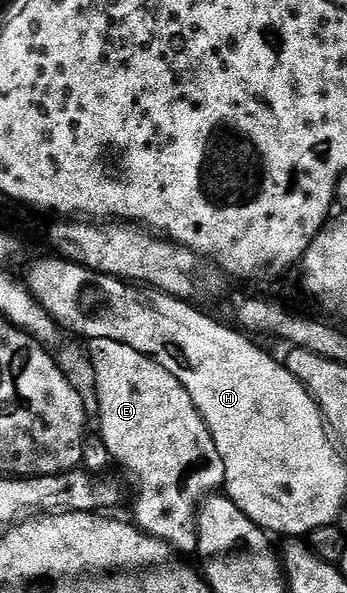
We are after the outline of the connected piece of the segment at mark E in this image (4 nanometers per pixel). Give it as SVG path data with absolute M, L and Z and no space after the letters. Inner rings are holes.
M95 338L88 343L87 355L91 364L94 366L95 395L97 394L97 418L101 421L101 442L105 445L106 452L109 453L123 469L130 470L130 472L133 473L134 480L137 481L136 525L140 526L146 534L152 535L153 538L160 538L161 541L169 543L174 551L182 550L183 553L192 555L197 548L197 515L199 513L199 507L206 498L216 495L225 485L223 460L219 456L219 448L215 448L215 440L211 436L211 432L207 428L203 416L195 408L195 404L191 400L187 388L183 388L183 384L179 384L179 380L175 380L175 376L171 376L171 372L167 372L167 368L160 366L154 358L148 358L145 354L135 352L135 348L131 348L127 344L116 342L115 340Z

